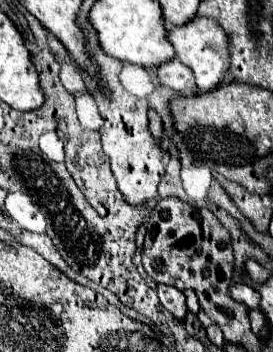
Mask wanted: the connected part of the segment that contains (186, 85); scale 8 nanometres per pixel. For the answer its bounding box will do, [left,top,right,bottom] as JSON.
[157,59,195,93]

